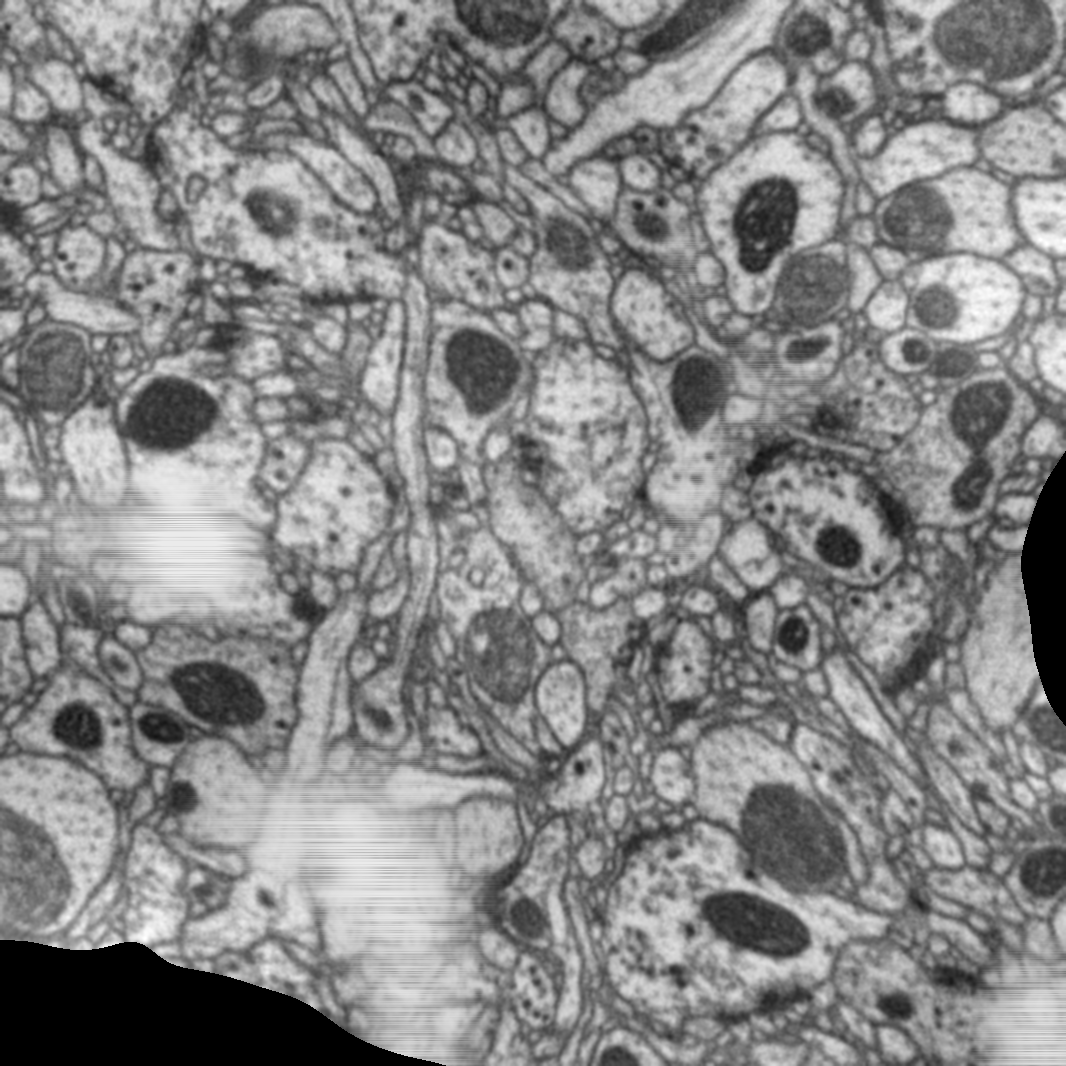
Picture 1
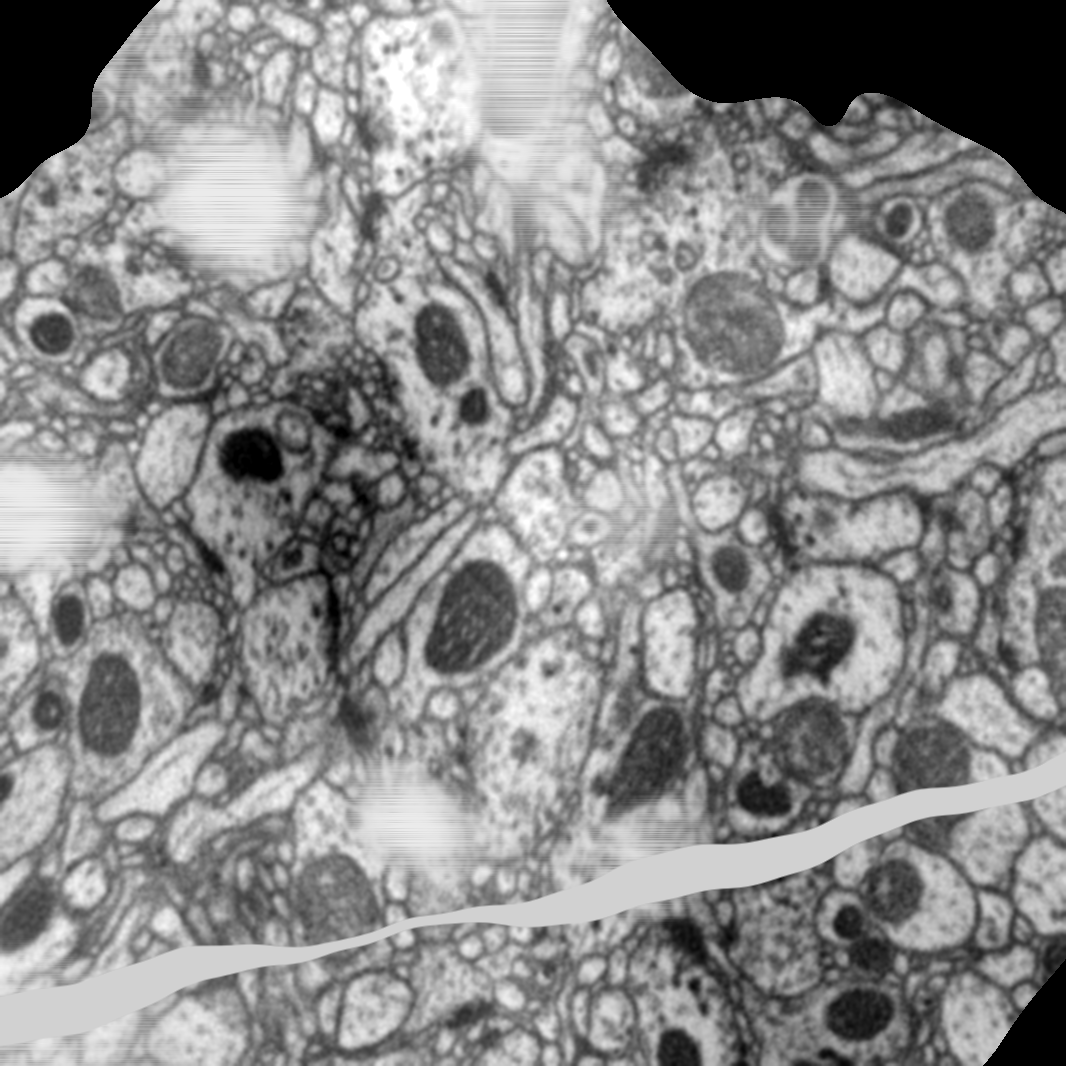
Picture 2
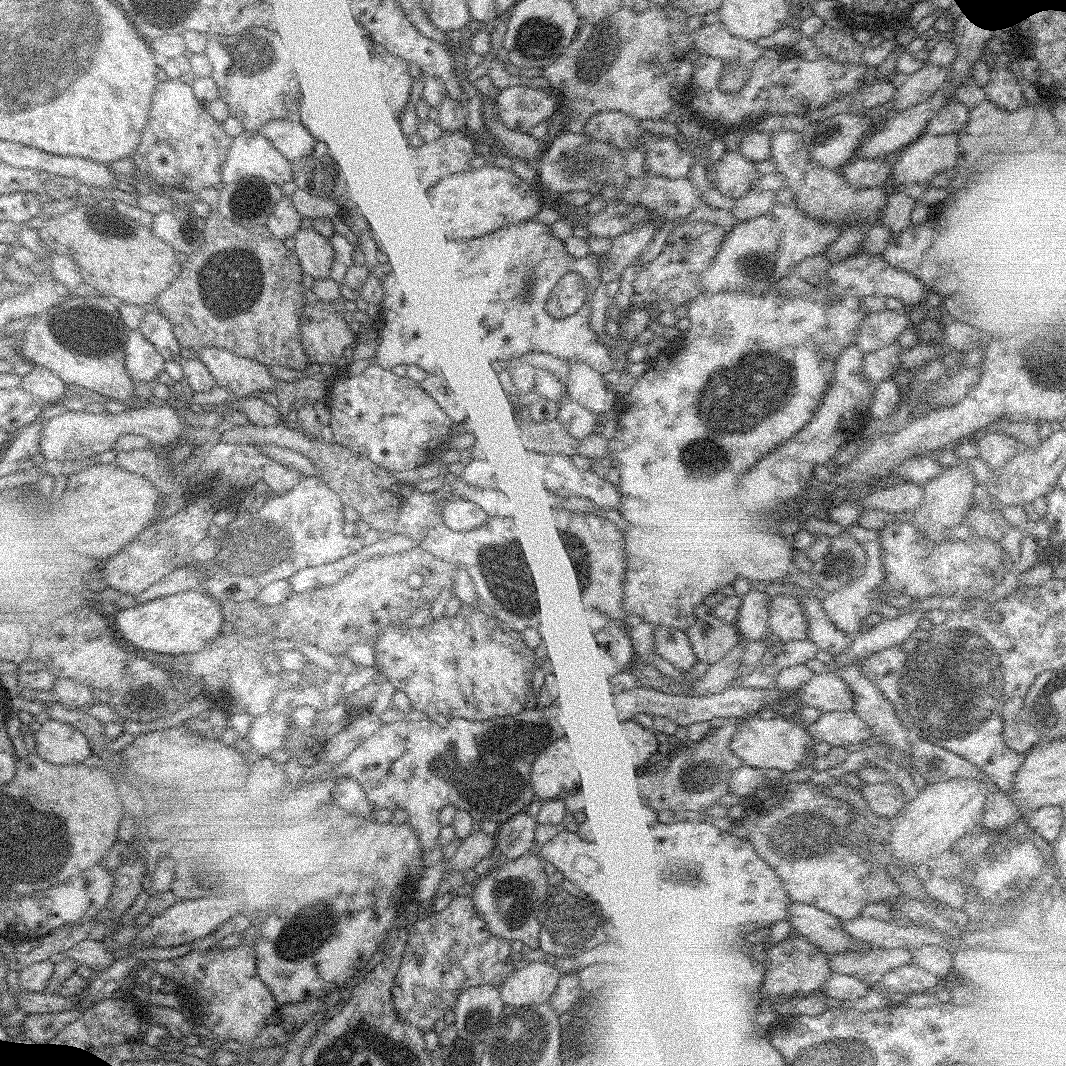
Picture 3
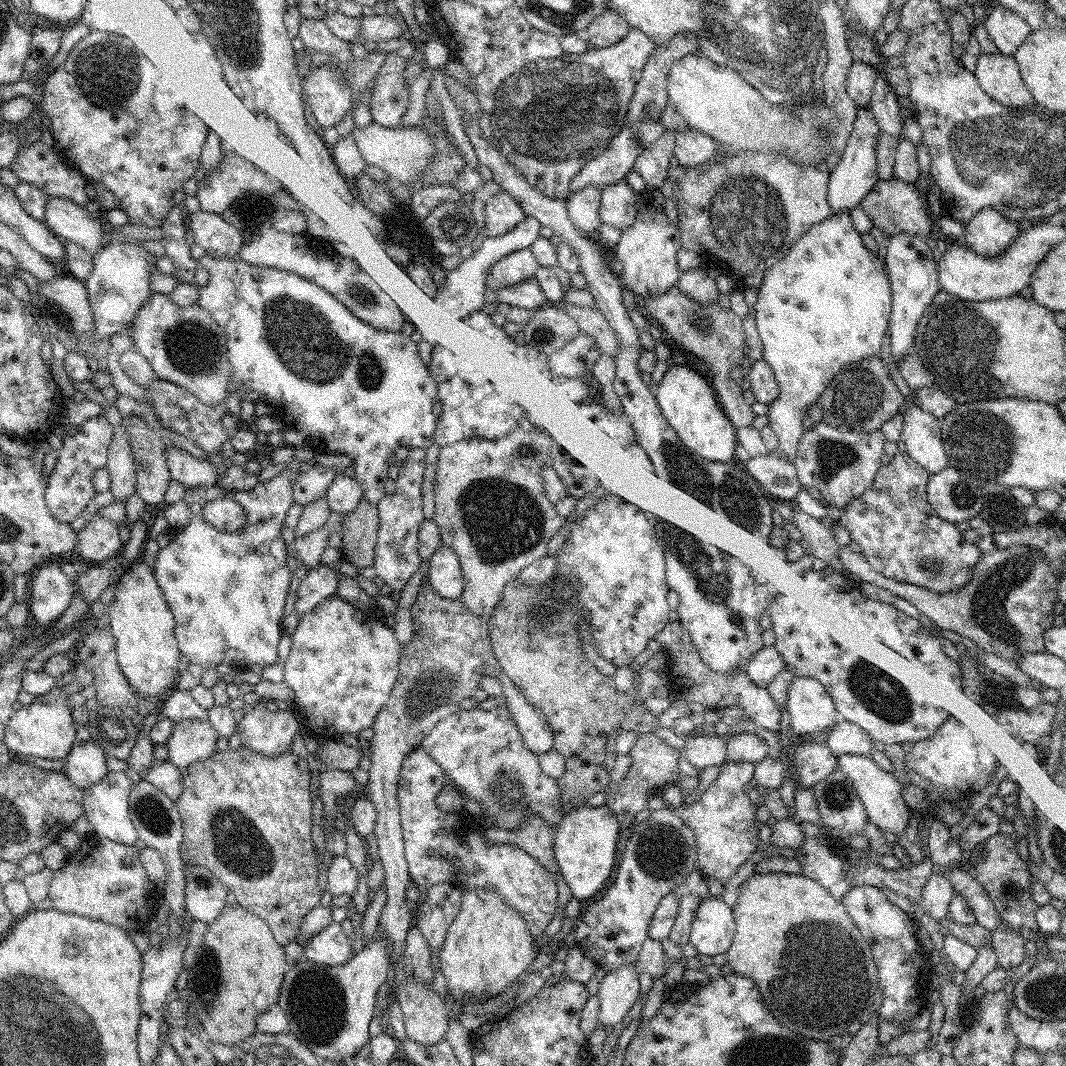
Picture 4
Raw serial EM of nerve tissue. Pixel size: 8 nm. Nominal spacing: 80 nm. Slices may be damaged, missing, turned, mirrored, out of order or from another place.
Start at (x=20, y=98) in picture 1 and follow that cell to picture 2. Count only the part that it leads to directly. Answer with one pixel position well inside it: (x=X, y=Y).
(x=303, y=99)

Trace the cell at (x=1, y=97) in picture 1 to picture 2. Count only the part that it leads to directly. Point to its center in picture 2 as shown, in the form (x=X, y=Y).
(x=278, y=68)

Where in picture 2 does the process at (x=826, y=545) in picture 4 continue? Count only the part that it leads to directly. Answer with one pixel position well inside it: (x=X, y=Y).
(x=696, y=793)

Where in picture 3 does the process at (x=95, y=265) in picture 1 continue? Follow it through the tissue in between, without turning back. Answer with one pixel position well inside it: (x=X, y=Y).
(x=736, y=176)

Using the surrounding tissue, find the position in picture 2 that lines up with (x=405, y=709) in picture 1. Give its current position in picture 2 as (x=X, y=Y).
(x=209, y=849)

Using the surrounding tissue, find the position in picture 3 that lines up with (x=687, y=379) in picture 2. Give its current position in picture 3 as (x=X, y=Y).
(x=879, y=667)

